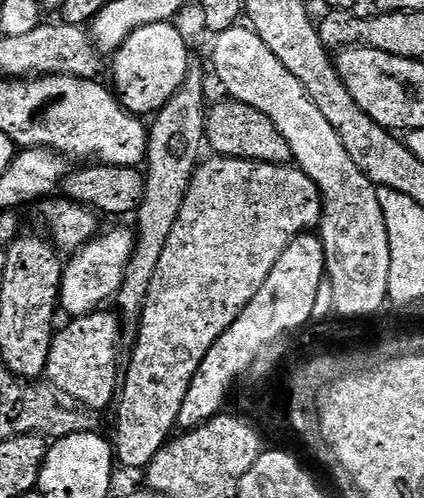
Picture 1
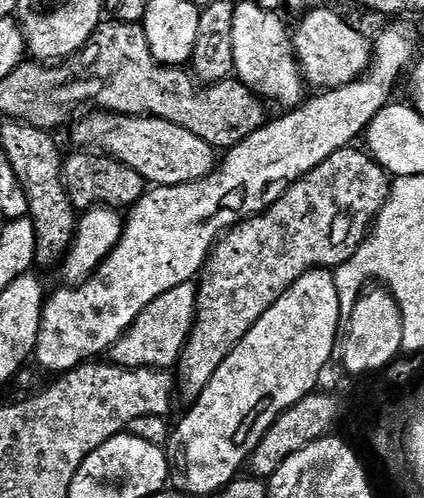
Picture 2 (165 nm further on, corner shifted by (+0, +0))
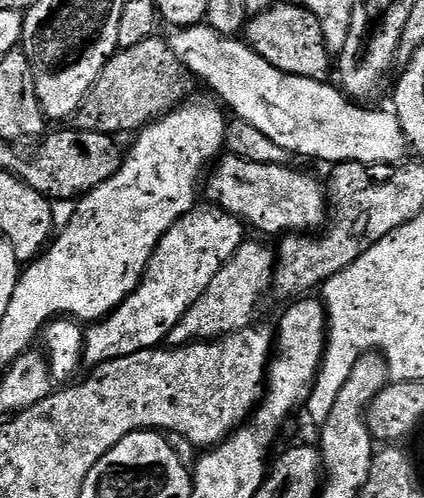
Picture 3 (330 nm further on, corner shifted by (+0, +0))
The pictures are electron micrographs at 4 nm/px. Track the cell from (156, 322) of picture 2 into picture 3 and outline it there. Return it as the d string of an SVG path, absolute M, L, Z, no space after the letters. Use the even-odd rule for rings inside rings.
M252 238L245 239L240 248L224 263L222 270L214 276L214 282L206 286L199 298L182 314L182 318L172 327L167 343L172 346L195 344L201 340L219 340L232 332L253 327L256 307L260 296L264 296L274 284L276 256L264 244Z

